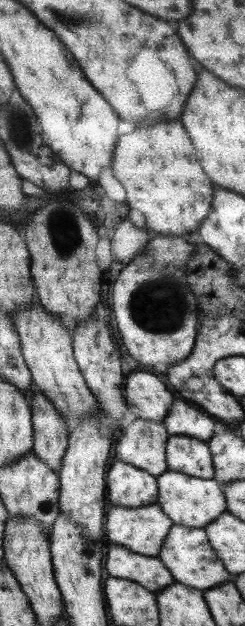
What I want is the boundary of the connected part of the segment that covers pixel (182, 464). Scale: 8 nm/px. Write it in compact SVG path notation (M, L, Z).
M183 435L168 436L165 442L165 460L168 470L188 477L213 479L214 470L206 442Z

